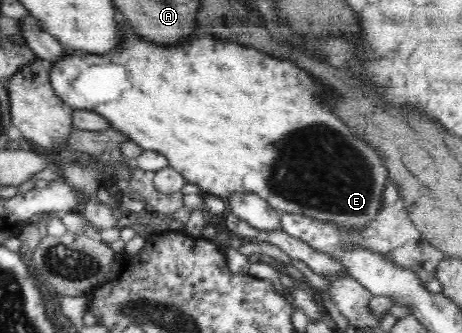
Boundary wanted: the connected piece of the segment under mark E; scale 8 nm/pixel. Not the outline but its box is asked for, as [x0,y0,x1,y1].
[49,31,386,234]

